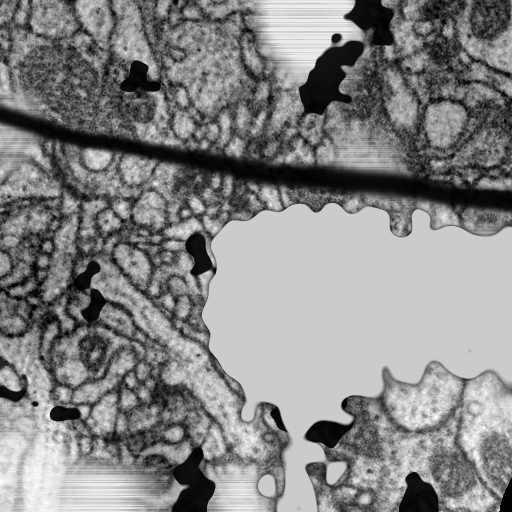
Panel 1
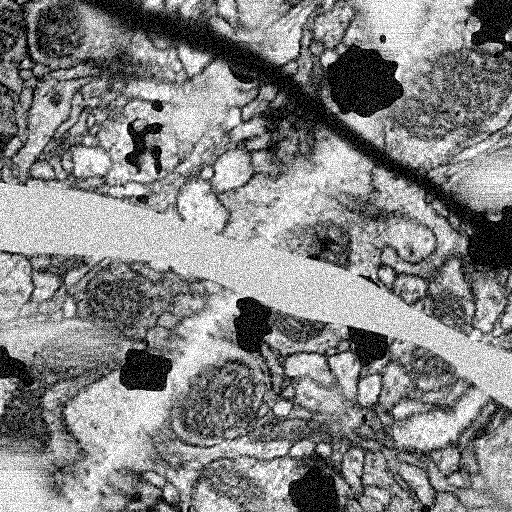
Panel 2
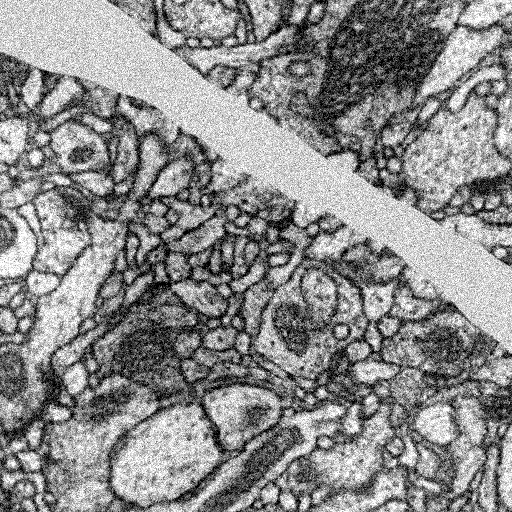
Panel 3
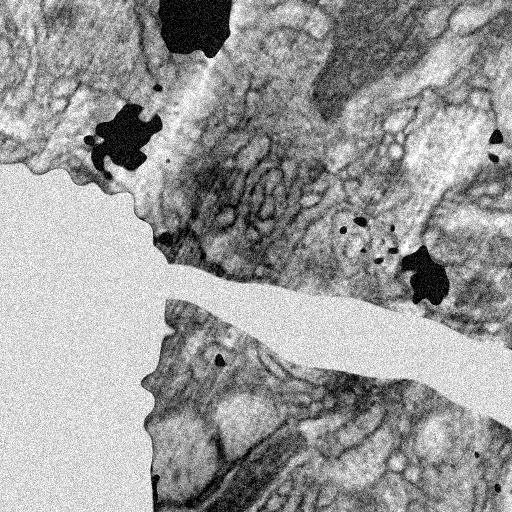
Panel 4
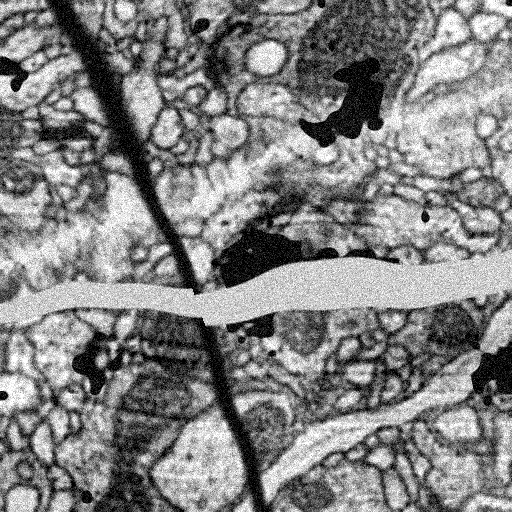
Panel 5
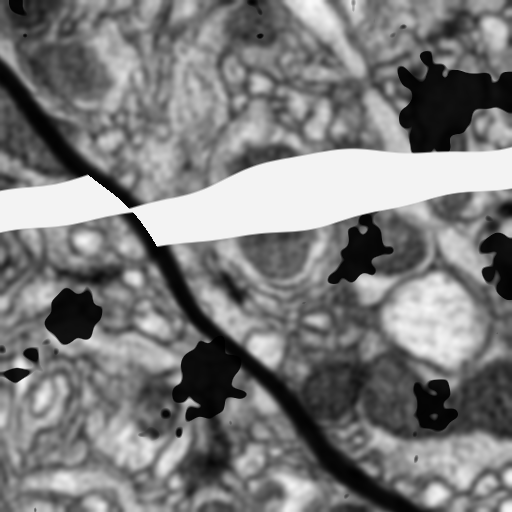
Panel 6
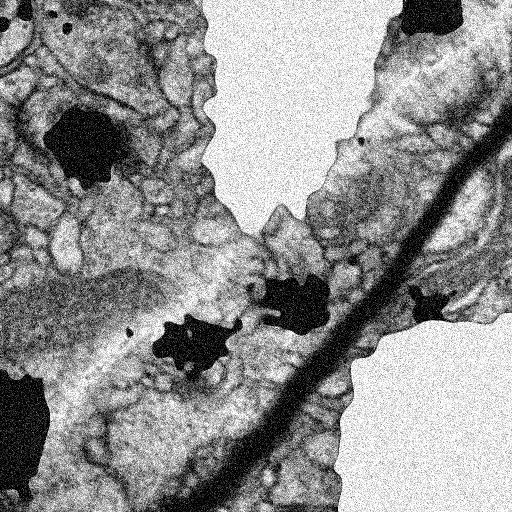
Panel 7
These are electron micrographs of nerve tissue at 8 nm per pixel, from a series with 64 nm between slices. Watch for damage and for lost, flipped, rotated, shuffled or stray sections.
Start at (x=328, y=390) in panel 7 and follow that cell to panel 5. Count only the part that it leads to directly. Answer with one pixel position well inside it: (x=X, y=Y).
(x=394, y=386)

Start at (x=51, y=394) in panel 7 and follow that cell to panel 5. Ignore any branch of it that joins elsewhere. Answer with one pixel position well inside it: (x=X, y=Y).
(x=452, y=30)

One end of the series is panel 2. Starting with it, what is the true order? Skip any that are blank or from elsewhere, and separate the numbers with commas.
2, 6, 5, 1, 3, 4, 7

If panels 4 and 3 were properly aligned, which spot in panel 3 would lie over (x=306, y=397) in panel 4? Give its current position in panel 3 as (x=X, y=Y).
(x=298, y=391)

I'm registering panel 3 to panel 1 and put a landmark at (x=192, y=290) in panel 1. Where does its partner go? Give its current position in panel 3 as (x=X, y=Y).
(x=171, y=231)

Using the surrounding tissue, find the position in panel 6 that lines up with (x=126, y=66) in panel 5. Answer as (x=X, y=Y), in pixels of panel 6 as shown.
(x=99, y=373)

